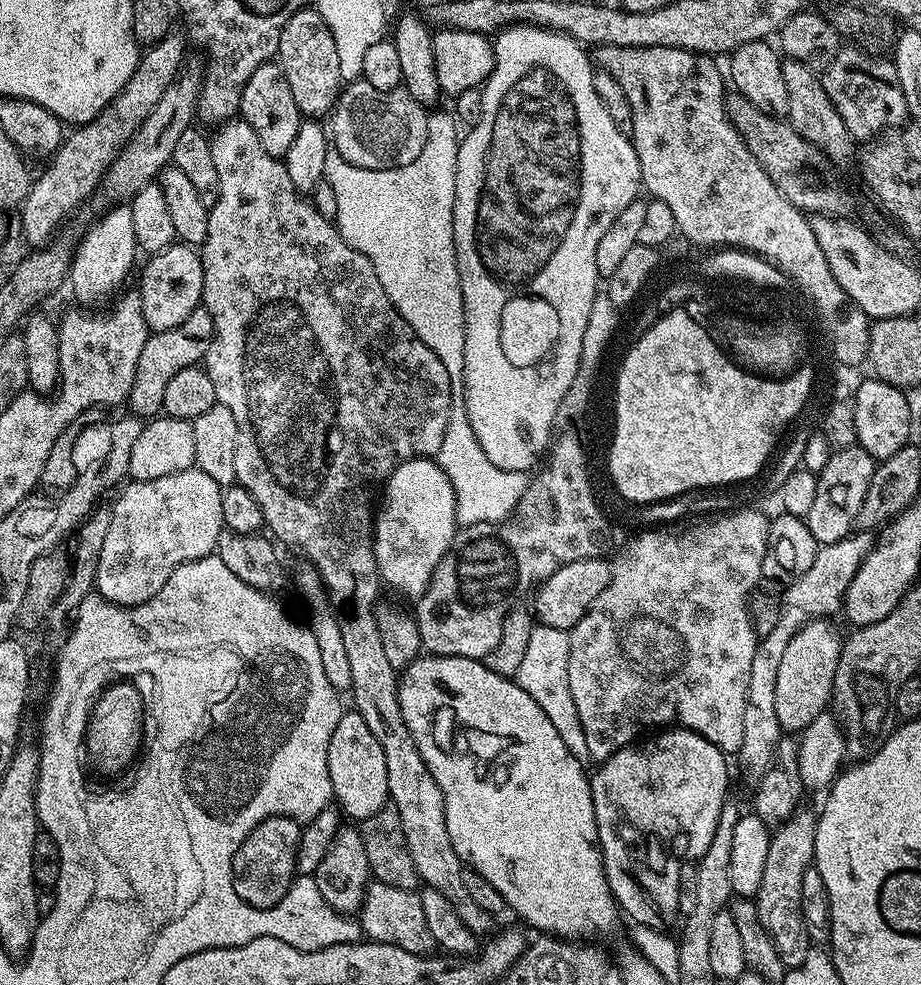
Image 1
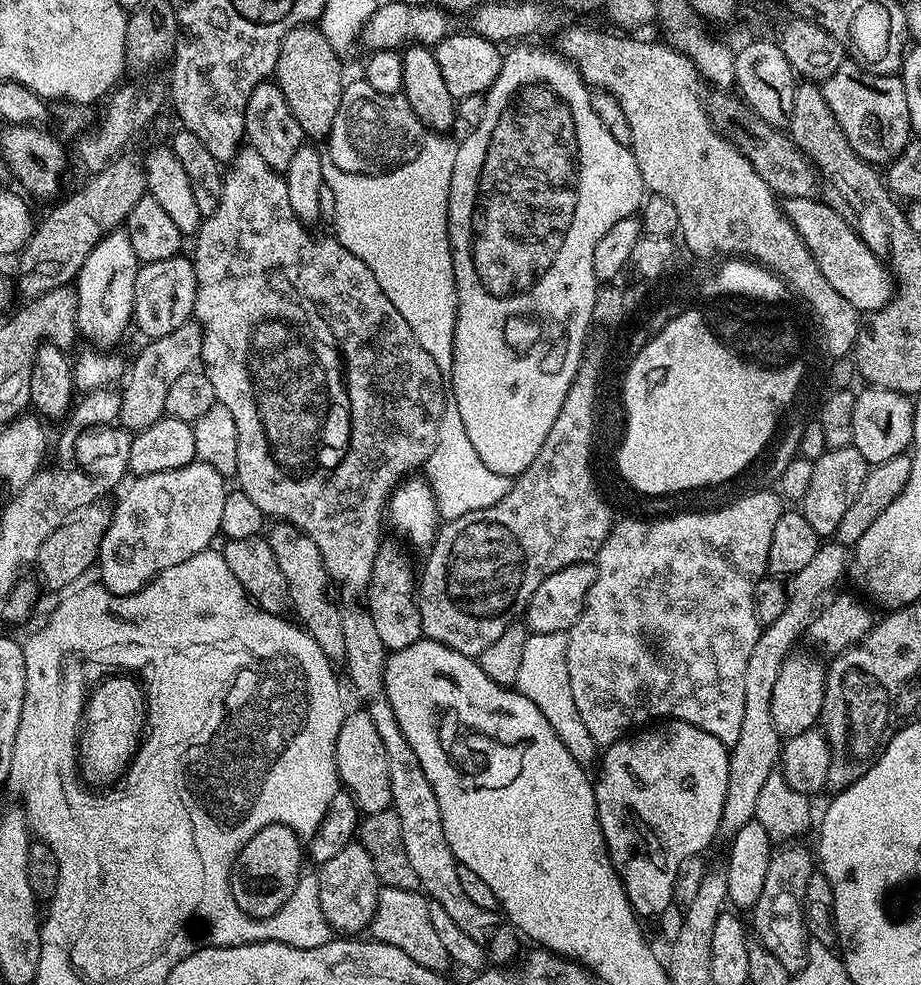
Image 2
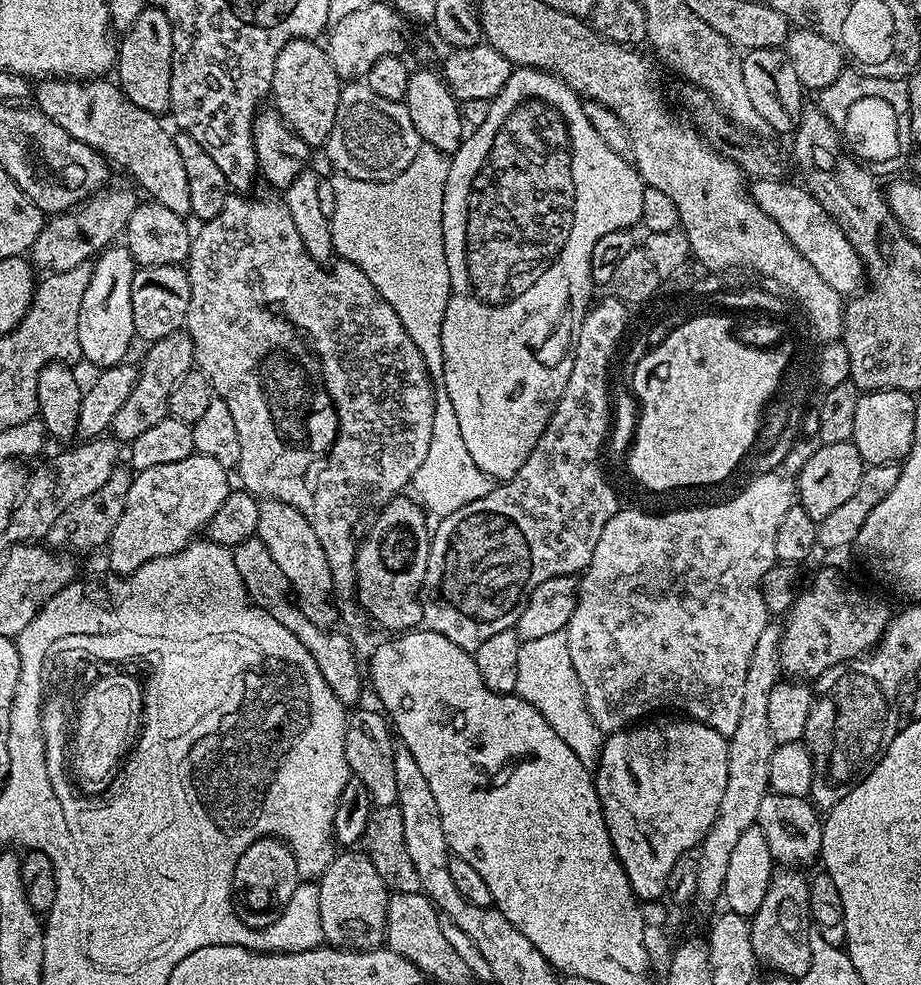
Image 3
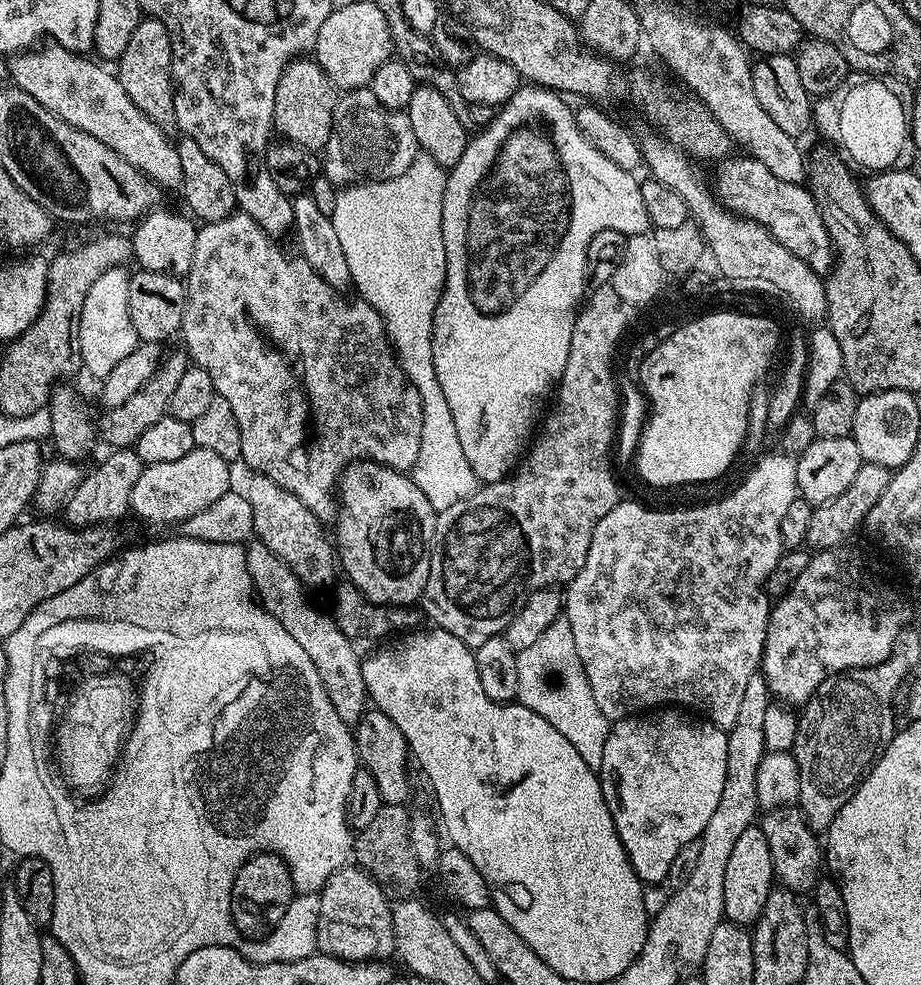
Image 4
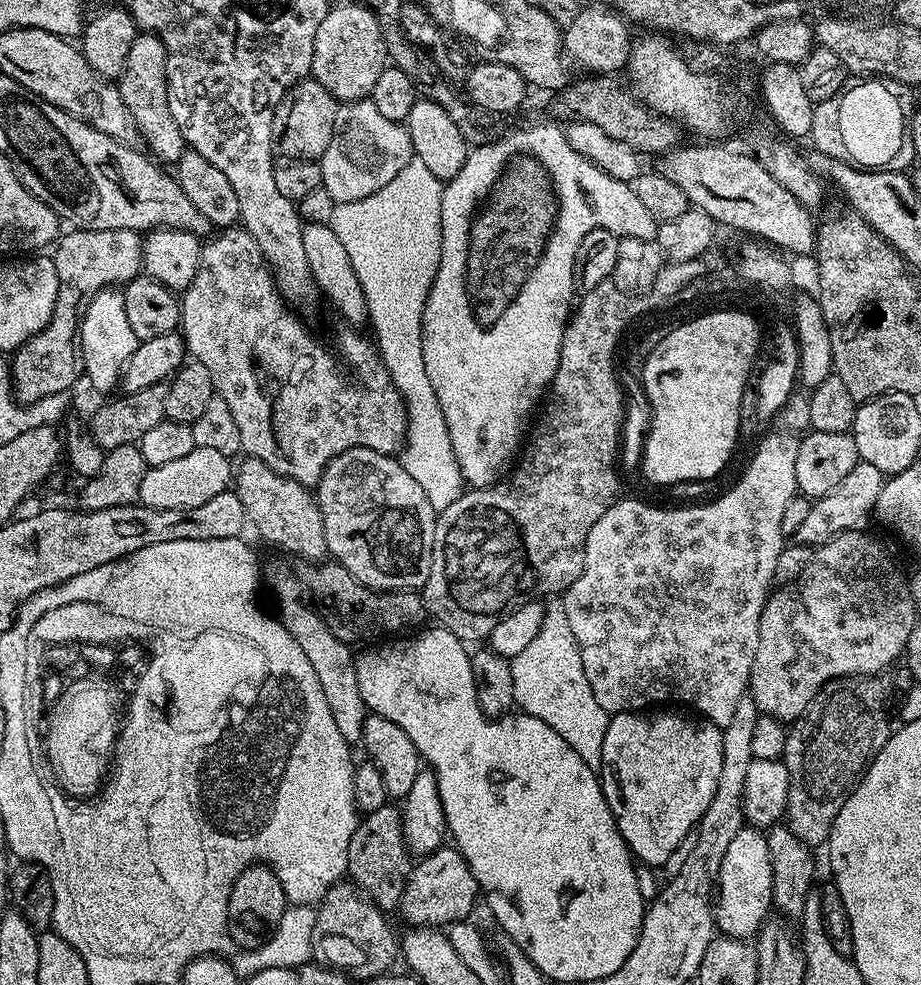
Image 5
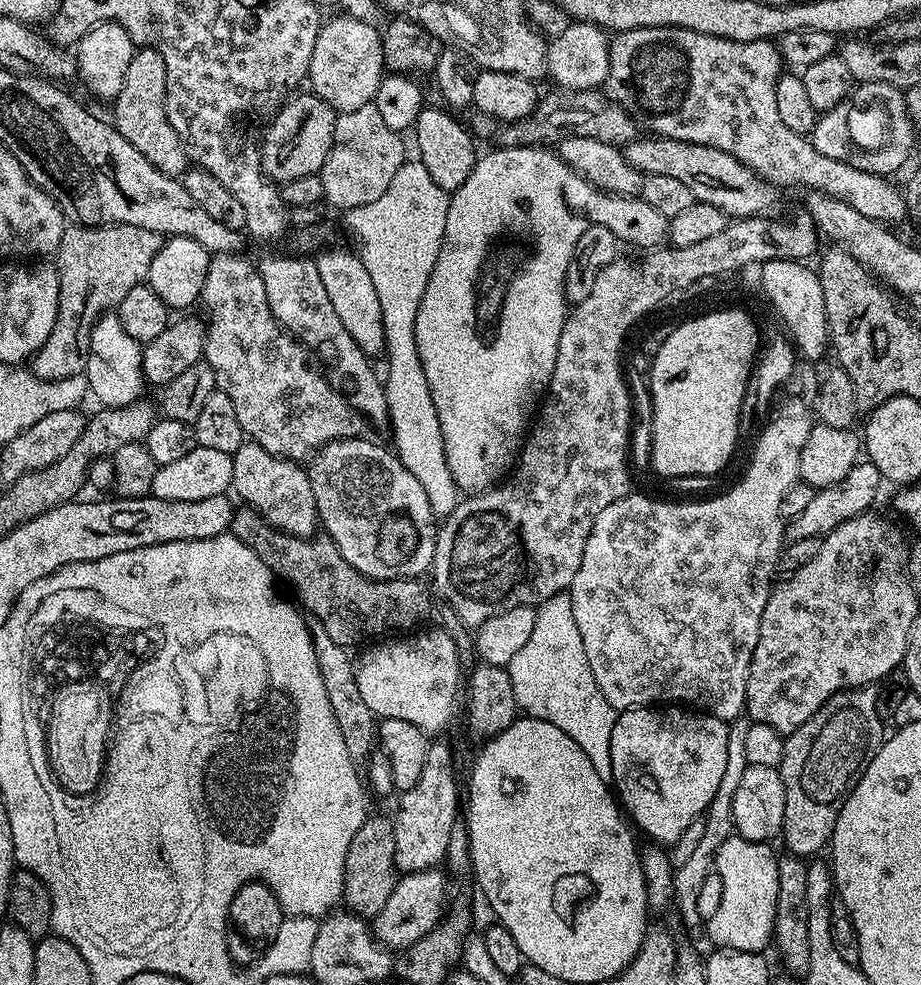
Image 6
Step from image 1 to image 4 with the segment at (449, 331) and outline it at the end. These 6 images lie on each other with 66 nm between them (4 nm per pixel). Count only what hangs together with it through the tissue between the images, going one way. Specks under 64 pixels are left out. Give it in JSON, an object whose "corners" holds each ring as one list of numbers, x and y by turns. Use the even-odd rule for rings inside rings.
{"corners":[[418,154,410,162,410,170,398,174,398,178,341,187,331,217,350,266,351,287,357,288,359,299,374,306,384,319,402,370,422,398,422,442,410,475,437,513,470,498,478,487,474,470,470,470,470,462,462,454,462,442,458,442,458,430,454,430,454,414,450,414,434,370,434,310,446,282,442,198,447,181,444,167,434,158]]}

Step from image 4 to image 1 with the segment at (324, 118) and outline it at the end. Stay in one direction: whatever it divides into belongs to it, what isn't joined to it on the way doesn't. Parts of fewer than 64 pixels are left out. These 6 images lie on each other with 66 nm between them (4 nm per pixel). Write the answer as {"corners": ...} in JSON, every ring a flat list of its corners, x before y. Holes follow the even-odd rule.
{"corners":[[315,7,299,8,286,22,280,35,278,63,290,82,294,102,304,118,324,118,331,113,336,97,342,91,342,73,338,62,338,49,334,46,334,34,320,17]]}

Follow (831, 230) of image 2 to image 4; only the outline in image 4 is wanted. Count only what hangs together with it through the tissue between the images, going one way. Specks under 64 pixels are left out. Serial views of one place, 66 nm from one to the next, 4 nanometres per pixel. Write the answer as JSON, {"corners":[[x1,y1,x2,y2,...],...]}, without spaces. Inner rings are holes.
{"corners":[[736,154,721,160,715,168,714,195,722,207,743,216,745,220,758,222,770,230,770,234,774,234,774,238,778,238,778,242,782,242,794,258,802,258,810,270,822,278,827,277,834,263,832,239,826,230,826,222,822,222,816,199,804,184,782,182,782,178,770,174,762,162,747,154]]}

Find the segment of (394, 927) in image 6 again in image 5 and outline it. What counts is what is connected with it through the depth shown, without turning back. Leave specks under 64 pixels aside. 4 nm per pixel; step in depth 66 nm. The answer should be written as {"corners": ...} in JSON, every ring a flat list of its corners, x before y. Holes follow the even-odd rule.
{"corners":[[441,846,413,863,412,876,400,899,398,912,409,920,409,925,439,929,441,926,455,924,457,920,471,917,472,907,476,904,476,892,478,893,476,879,468,869,459,848]]}

